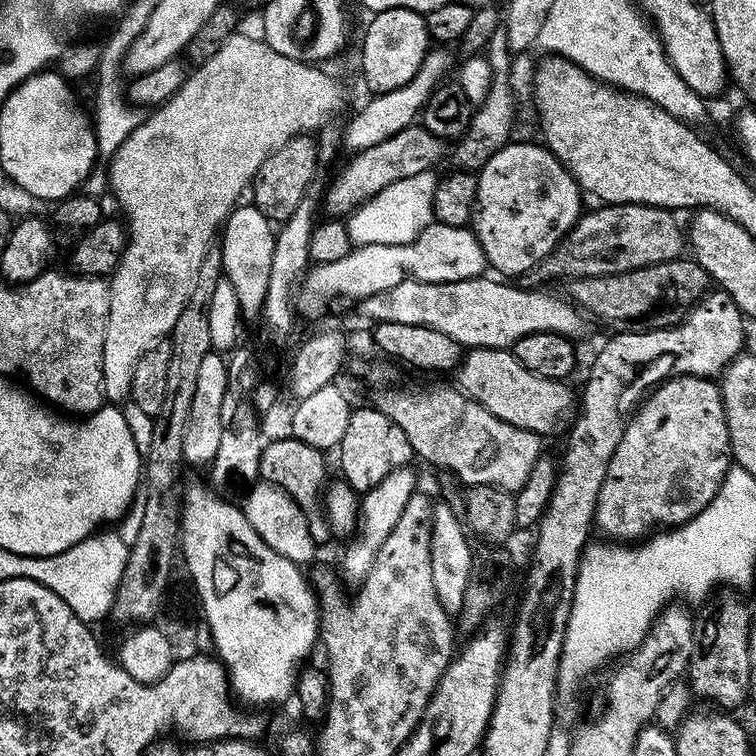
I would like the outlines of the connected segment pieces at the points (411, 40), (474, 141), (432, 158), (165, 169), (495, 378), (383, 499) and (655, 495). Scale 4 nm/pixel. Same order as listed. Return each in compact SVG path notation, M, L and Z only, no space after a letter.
M405 8L378 12L371 19L364 32L364 49L360 52L364 80L372 94L398 90L398 86L406 86L406 82L418 74L418 66L422 66L426 58L430 47L427 19L421 13Z
M504 24L496 27L490 38L487 39L487 46L484 57L491 68L491 82L483 102L475 109L468 129L457 139L453 145L452 166L457 171L478 172L482 165L489 160L502 146L511 141L512 128L514 126L514 110L516 100L512 82L512 59L513 55L509 48L507 28Z
M419 122L406 130L398 130L398 134L386 138L386 142L378 142L378 146L370 146L351 157L352 161L333 178L332 185L324 196L324 204L322 200L323 211L325 208L328 211L325 213L332 218L347 217L349 212L359 208L369 197L386 190L386 186L402 178L414 178L414 174L435 169L444 148L446 152L445 141L432 136L430 130L426 130Z
M234 34L222 47L211 56L206 63L193 67L187 73L184 85L171 96L167 102L159 105L155 110L149 111L136 129L122 142L115 153L110 156L112 165L107 165L108 185L110 192L116 195L118 203L124 207L123 219L126 221L126 243L124 252L111 274L108 289L110 290L110 314L106 322L106 334L104 335L104 353L102 354L102 382L104 383L104 398L108 402L127 401L132 395L132 379L134 378L134 366L165 338L171 337L174 322L178 322L178 314L190 302L194 294L194 286L198 282L198 269L202 266L202 258L206 258L208 249L213 247L218 233L223 229L232 209L241 203L240 195L249 191L250 185L255 180L262 162L270 158L274 150L278 150L286 142L293 140L301 134L312 134L325 127L328 120L335 114L336 108L343 102L344 96L340 92L340 84L332 76L323 72L323 67L304 63L303 60L286 58L284 54L278 54L263 39L255 40L252 36L240 36Z
M506 348L467 349L455 369L455 376L455 387L459 388L464 395L478 402L486 410L490 410L494 418L502 418L502 422L510 422L510 426L518 426L522 430L530 430L537 434L552 432L559 426L560 419L574 408L574 392L572 396L571 390L567 388L569 385L565 381L530 374L530 370L526 370L526 366L522 366L522 362L518 362L518 358L514 358L512 351Z
M411 467L394 470L394 474L386 474L378 486L374 486L368 492L363 493L358 500L358 533L360 540L352 540L344 548L344 557L340 560L339 571L345 585L358 586L370 574L374 562L378 558L378 550L382 550L382 542L390 538L390 530L398 526L398 518L402 518L402 510L406 508L406 502L418 491L416 476Z
M674 376L671 380L664 381L659 385L633 411L632 418L624 428L622 438L618 442L618 450L614 450L614 458L606 466L606 478L602 482L602 490L598 490L598 502L596 503L596 518L594 521L601 537L607 538L612 542L640 542L645 539L653 530L667 530L685 524L687 520L692 520L718 494L722 482L726 478L728 469L733 463L732 447L730 446L730 436L728 427L724 421L724 407L722 406L722 396L720 394L720 385L715 379L706 376Z

